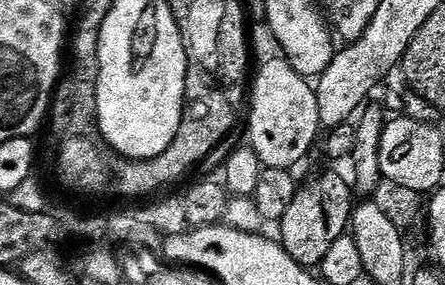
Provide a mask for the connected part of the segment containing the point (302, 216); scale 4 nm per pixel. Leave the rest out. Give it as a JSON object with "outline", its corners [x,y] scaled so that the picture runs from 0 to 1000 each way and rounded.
{"outline":[[[737,600],[708,632],[688,642],[683,635],[625,782],[634,870],[681,940],[712,940],[735,895],[737,867],[775,821],[793,730],[796,684],[789,646],[764,611]]]}

